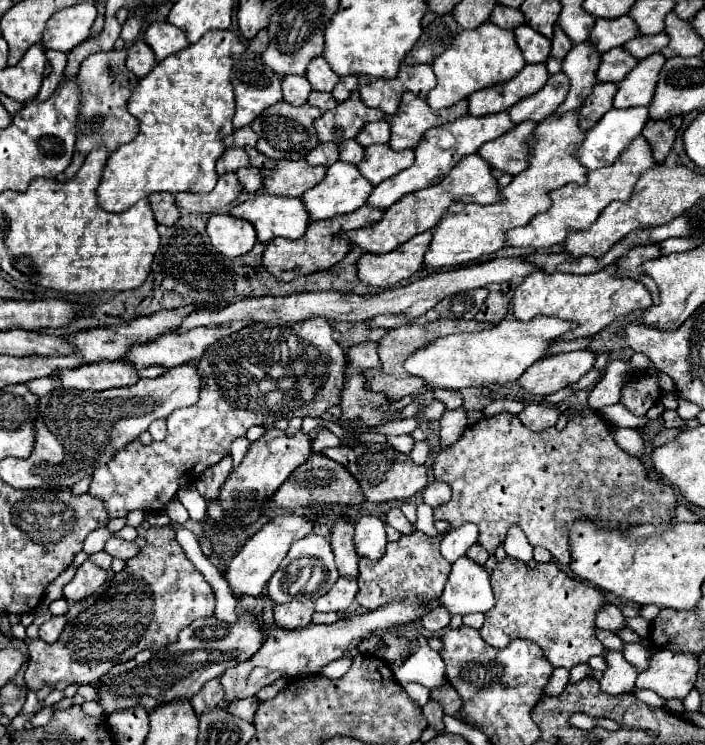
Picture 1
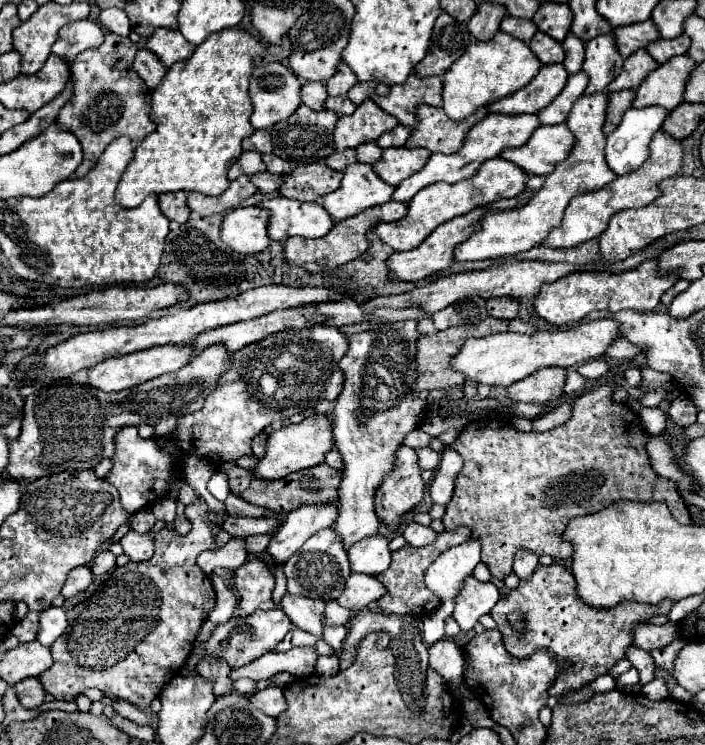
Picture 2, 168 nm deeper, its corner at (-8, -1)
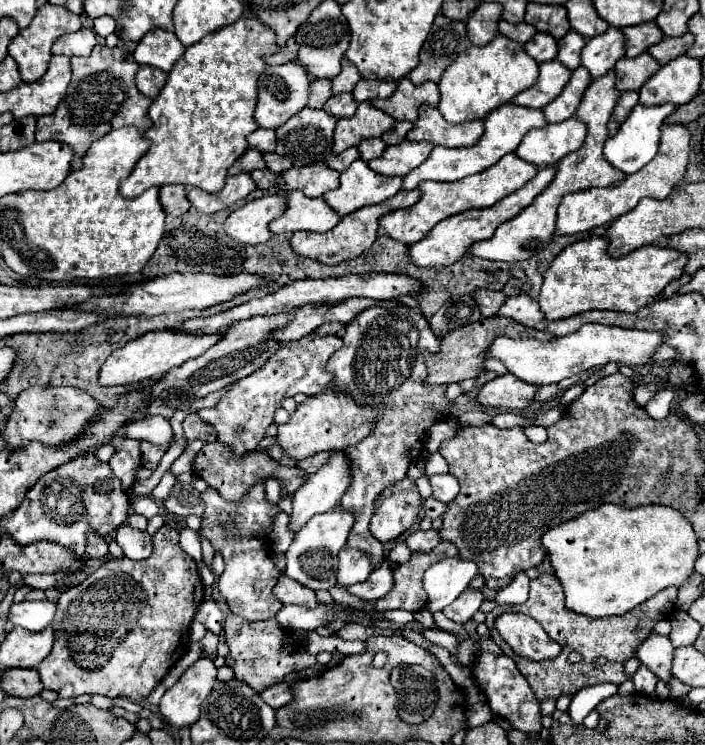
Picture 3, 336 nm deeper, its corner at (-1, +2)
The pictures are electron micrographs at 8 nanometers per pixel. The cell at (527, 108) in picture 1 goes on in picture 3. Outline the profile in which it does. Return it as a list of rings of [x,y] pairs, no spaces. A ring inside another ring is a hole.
[[[577,67],[569,79],[569,83],[565,85],[565,89],[561,91],[561,95],[551,101],[547,107],[543,107],[543,113],[547,117],[549,123],[559,123],[559,121],[567,121],[575,115],[577,107],[579,107],[579,101],[583,99],[583,93],[585,89],[589,87],[591,83],[591,75],[587,73],[587,69]]]

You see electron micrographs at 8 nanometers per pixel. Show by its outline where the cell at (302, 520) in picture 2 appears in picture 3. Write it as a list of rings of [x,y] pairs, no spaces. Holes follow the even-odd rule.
[[[333,451],[331,461],[323,465],[311,481],[301,485],[293,495],[293,515],[291,529],[301,529],[313,515],[325,513],[331,507],[337,507],[345,489],[351,483],[351,461],[347,461],[343,451]]]

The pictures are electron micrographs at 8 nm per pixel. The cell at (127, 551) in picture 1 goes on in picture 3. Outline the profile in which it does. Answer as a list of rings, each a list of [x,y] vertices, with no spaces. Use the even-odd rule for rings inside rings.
[[[121,525],[115,533],[115,541],[121,545],[125,557],[147,559],[153,551],[153,541],[147,531],[137,531],[129,525]]]

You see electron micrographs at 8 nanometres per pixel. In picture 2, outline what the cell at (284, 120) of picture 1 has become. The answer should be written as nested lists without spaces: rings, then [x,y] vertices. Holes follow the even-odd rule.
[[[304,104],[298,106],[296,112],[288,120],[282,120],[270,128],[270,134],[274,140],[274,154],[298,166],[312,164],[312,162],[324,162],[324,158],[334,152],[332,132],[334,132],[336,120],[338,120],[336,112],[330,112],[330,110],[316,112]]]

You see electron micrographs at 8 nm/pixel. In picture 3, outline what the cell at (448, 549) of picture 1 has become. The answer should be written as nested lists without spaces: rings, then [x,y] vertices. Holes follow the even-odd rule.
[[[443,559],[425,571],[423,587],[429,595],[427,609],[441,611],[453,603],[477,575],[477,565],[465,559]]]

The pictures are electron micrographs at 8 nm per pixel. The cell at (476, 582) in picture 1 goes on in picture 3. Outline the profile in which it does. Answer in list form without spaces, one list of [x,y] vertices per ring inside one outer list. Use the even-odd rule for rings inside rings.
[[[467,589],[461,593],[461,597],[457,597],[449,607],[443,609],[443,613],[455,621],[455,623],[467,623],[481,607],[483,603],[483,595],[481,591],[475,591],[475,589]]]

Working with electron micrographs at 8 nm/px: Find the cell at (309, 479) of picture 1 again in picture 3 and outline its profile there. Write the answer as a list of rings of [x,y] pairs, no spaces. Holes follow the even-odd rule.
[[[205,443],[203,449],[197,453],[195,463],[193,463],[193,473],[203,477],[203,481],[207,481],[209,487],[217,489],[227,501],[239,501],[243,497],[243,493],[247,493],[257,481],[275,477],[281,481],[281,497],[289,497],[293,495],[303,483],[303,471],[299,467],[281,467],[281,463],[273,461],[263,449],[255,449],[251,453],[245,453],[243,457],[235,457],[235,453],[231,453],[231,449],[227,449],[227,445],[219,445],[219,443]]]

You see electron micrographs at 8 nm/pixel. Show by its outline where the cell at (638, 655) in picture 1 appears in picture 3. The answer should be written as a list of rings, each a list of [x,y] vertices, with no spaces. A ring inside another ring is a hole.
[[[601,683],[601,685],[593,685],[593,687],[585,687],[581,689],[575,697],[573,697],[573,703],[569,705],[569,711],[573,709],[573,725],[575,727],[581,727],[583,725],[583,719],[603,701],[607,699],[609,695],[615,695],[617,693],[617,685],[613,683]]]

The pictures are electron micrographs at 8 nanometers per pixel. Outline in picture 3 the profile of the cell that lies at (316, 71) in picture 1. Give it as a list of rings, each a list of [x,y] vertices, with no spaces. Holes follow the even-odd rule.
[[[343,59],[343,69],[341,73],[333,79],[333,93],[345,93],[345,91],[353,91],[353,87],[357,85],[357,81],[361,79],[359,69],[355,69],[355,65],[351,65],[351,61]]]

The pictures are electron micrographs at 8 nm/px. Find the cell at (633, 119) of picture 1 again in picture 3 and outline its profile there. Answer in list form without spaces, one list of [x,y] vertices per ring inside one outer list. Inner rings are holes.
[[[635,105],[631,115],[627,117],[627,121],[619,127],[617,135],[607,139],[605,141],[605,149],[603,149],[603,155],[605,159],[621,169],[623,173],[631,175],[631,173],[637,173],[641,167],[645,167],[655,155],[657,155],[657,149],[659,149],[659,137],[661,137],[661,125],[663,121],[675,111],[675,105]]]

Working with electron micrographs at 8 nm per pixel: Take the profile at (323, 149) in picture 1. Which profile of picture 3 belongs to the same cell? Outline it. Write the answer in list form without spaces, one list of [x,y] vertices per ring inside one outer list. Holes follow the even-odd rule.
[[[349,147],[349,149],[345,149],[343,153],[331,157],[331,159],[327,161],[327,167],[343,173],[355,159],[359,159],[359,149],[357,149],[357,147]]]

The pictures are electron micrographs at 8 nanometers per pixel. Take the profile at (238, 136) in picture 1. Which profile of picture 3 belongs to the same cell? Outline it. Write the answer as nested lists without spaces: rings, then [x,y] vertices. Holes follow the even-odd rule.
[[[257,129],[247,137],[247,141],[249,141],[251,149],[257,149],[261,153],[273,151],[277,145],[277,137],[275,137],[273,129]]]

